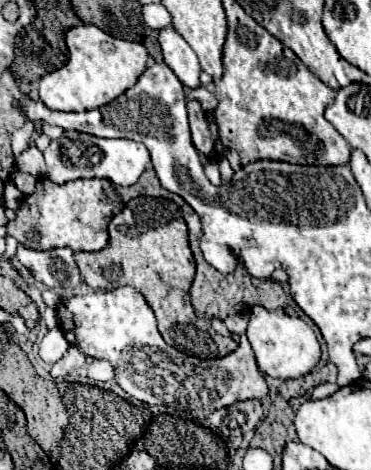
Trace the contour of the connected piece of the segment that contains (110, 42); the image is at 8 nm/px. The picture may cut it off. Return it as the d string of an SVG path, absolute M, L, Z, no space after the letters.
M95 25L69 29L65 43L69 61L61 69L43 75L39 81L39 97L53 111L89 111L111 103L137 83L149 57L143 43L111 37Z

